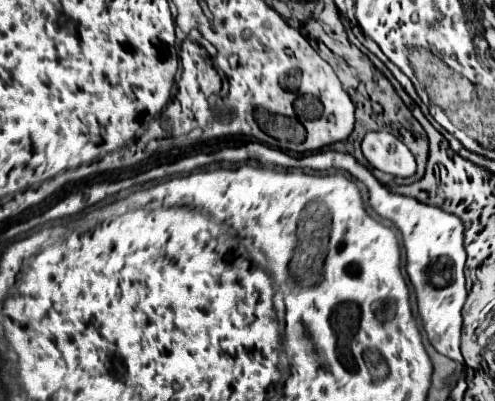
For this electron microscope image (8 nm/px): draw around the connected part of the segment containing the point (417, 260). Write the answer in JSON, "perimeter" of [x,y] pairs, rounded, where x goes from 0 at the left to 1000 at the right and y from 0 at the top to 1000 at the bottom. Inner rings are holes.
{"perimeter":[[[501,357],[489,372],[481,372],[481,387],[473,401],[517,401],[525,411],[558,411],[578,421],[630,421],[638,426],[663,426],[683,421],[707,431],[715,446],[731,451],[747,476],[747,516],[776,546],[792,551],[816,591],[820,616],[820,676],[828,691],[828,706],[840,721],[840,756],[844,756],[844,786],[853,796],[857,830],[865,850],[877,860],[877,870],[901,890],[913,890],[925,905],[933,900],[929,885],[929,820],[933,820],[933,761],[941,751],[941,716],[937,716],[937,651],[941,626],[933,611],[937,596],[937,566],[933,551],[921,536],[909,536],[877,511],[844,506],[840,496],[828,496],[820,486],[788,481],[735,411],[727,411],[711,387],[683,382],[683,377],[646,377],[618,392],[586,392],[562,372],[537,367],[529,357]]]}

